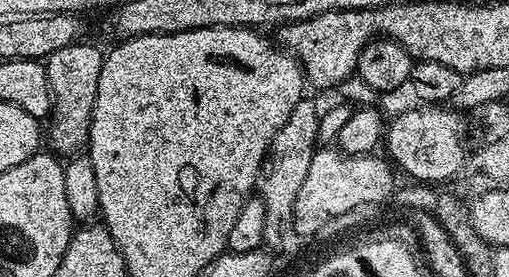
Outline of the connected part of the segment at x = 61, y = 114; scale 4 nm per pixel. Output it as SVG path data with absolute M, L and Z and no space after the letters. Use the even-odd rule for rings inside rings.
M78 41L63 49L55 49L55 53L44 60L47 81L53 94L53 109L47 120L47 143L61 157L80 152L89 141L89 126L99 89L103 51L85 42Z

